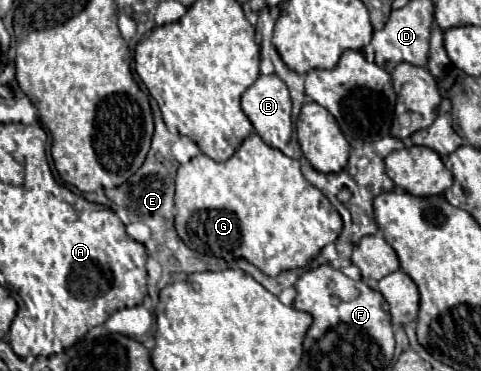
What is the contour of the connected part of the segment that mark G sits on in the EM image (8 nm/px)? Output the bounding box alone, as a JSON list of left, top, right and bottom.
[165,95,343,277]

